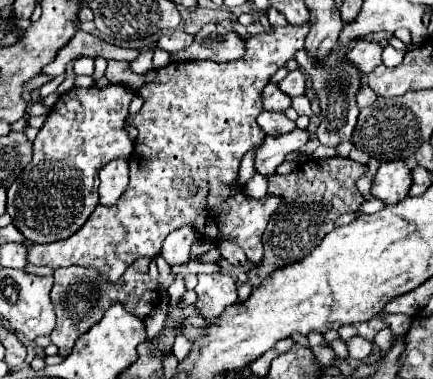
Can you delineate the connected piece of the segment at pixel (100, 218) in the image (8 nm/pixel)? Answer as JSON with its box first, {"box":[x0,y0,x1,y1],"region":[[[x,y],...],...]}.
{"box":[27,24,309,282],"region":[[[305,24],[305,26],[273,28],[273,32],[263,32],[263,34],[259,34],[259,36],[251,36],[251,38],[247,40],[247,44],[245,44],[245,54],[243,54],[241,58],[231,60],[231,62],[225,62],[225,64],[221,64],[221,62],[211,62],[211,60],[171,62],[171,64],[165,66],[165,68],[149,70],[145,76],[137,76],[137,74],[133,74],[133,72],[127,68],[129,64],[125,64],[125,62],[109,62],[109,64],[107,64],[105,77],[109,78],[110,83],[123,84],[123,86],[135,90],[137,94],[141,94],[141,96],[145,98],[143,108],[141,108],[137,114],[131,114],[131,116],[127,118],[127,122],[125,122],[125,124],[135,126],[135,128],[139,130],[139,136],[137,136],[137,142],[135,142],[135,150],[133,150],[133,154],[131,154],[131,178],[129,178],[129,186],[127,186],[127,190],[123,192],[123,196],[119,198],[117,204],[113,204],[113,206],[103,206],[103,204],[99,204],[99,206],[93,210],[93,214],[89,216],[89,222],[85,222],[85,226],[81,226],[81,230],[77,230],[77,234],[69,236],[67,240],[57,240],[57,242],[51,242],[51,244],[31,244],[31,246],[27,246],[27,260],[29,260],[31,264],[35,264],[35,266],[49,266],[49,268],[53,268],[53,270],[55,270],[55,268],[61,268],[61,266],[71,266],[71,264],[77,264],[77,266],[83,266],[83,268],[95,268],[95,270],[101,270],[101,274],[107,276],[111,282],[115,282],[115,280],[119,280],[119,278],[123,276],[123,272],[125,272],[137,258],[143,258],[143,256],[151,258],[151,256],[157,256],[157,254],[161,252],[161,244],[163,244],[167,232],[173,232],[173,230],[177,230],[177,228],[181,228],[181,226],[185,226],[185,224],[191,224],[193,228],[197,228],[199,234],[203,234],[201,238],[217,240],[217,236],[219,236],[219,240],[235,240],[235,242],[245,250],[247,258],[249,258],[253,264],[257,264],[257,262],[261,260],[261,254],[263,254],[261,234],[263,234],[263,230],[265,230],[265,226],[267,226],[269,216],[273,214],[273,210],[277,210],[277,206],[281,204],[281,200],[279,200],[279,198],[273,198],[273,196],[265,196],[265,198],[261,198],[261,200],[251,200],[251,198],[247,198],[247,196],[243,194],[243,188],[241,188],[241,186],[235,186],[235,178],[237,178],[237,174],[239,174],[239,162],[241,162],[241,158],[243,158],[249,150],[253,150],[255,146],[261,146],[261,142],[265,140],[265,134],[261,134],[261,128],[257,128],[257,122],[255,122],[257,114],[263,110],[263,106],[261,106],[261,90],[267,86],[267,80],[269,80],[285,62],[289,62],[289,60],[295,56],[297,50],[303,48],[303,42],[305,42],[307,32],[309,32],[309,24]]]}

